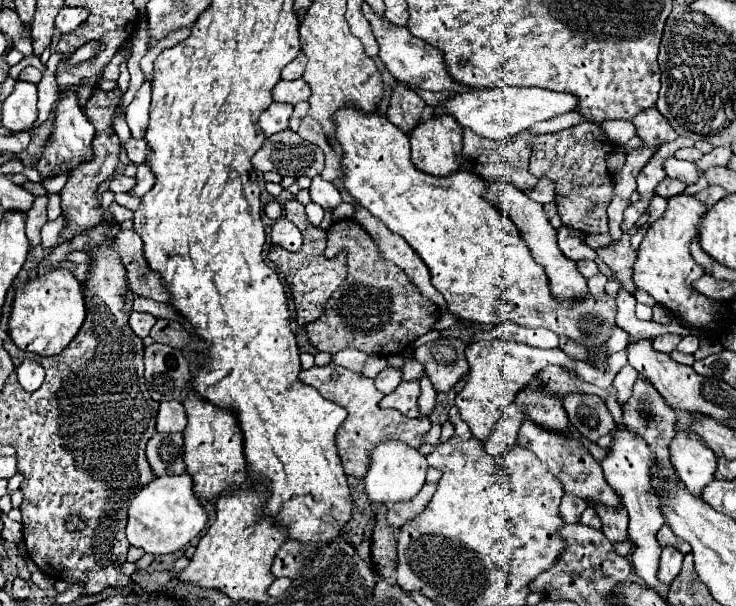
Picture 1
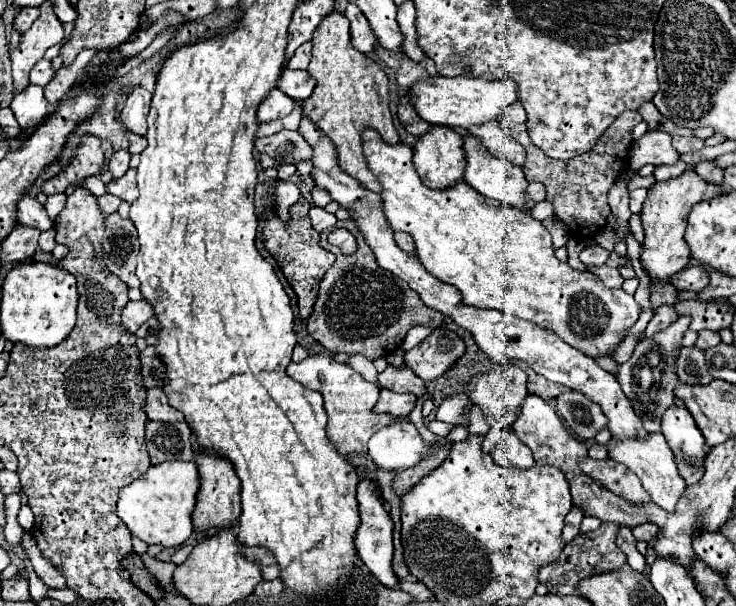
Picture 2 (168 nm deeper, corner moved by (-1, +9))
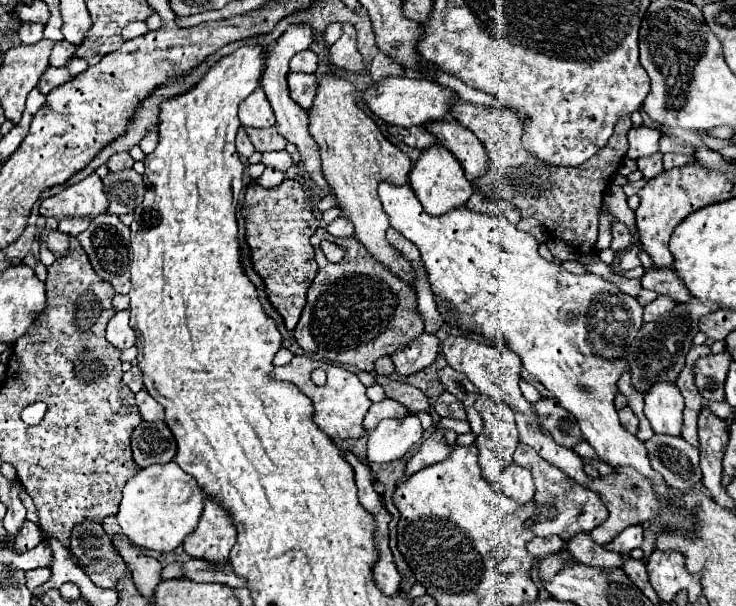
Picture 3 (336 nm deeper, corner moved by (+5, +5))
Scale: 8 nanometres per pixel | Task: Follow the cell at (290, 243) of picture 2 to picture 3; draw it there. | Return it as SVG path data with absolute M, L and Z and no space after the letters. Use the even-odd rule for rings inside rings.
M284 179L276 189L262 189L258 183L250 183L244 195L242 217L246 221L246 241L252 251L254 269L264 279L268 299L284 317L286 329L292 331L306 303L306 291L318 273L310 235L320 223L312 213L310 197L294 179Z

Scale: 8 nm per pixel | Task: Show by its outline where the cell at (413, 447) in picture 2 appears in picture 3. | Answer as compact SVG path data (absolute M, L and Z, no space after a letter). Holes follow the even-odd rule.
M406 415L404 419L384 419L368 435L368 461L390 463L404 457L422 437L420 419Z

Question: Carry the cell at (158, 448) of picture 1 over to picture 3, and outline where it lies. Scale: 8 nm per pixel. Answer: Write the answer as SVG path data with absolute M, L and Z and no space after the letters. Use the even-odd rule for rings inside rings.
M142 421L132 433L132 453L138 467L170 463L176 455L176 439L164 421Z

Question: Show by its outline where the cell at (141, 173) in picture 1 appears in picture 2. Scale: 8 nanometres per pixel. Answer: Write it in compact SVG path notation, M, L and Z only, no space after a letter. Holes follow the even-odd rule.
M128 169L128 173L120 179L112 179L106 185L106 193L120 197L122 201L136 201L138 199L138 185L136 185L136 169Z

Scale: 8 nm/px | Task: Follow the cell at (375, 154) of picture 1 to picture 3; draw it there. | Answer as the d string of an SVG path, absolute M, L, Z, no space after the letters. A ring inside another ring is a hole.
M380 181L378 193L384 211L390 217L390 225L420 249L430 285L438 295L442 295L442 299L450 301L450 305L454 307L456 323L460 323L464 331L480 331L486 337L498 339L502 345L508 345L514 353L518 353L524 369L534 375L560 401L564 409L572 411L582 427L584 439L596 449L598 457L606 465L610 465L612 469L634 467L646 479L650 479L652 489L660 499L670 499L664 477L658 471L652 471L644 441L624 431L614 409L616 381L626 371L626 347L632 343L636 331L642 327L642 305L598 275L572 275L562 265L544 261L538 253L540 243L530 233L520 231L504 217L478 213L468 209L466 205L454 207L452 211L438 217L430 215L424 211L410 185Z

